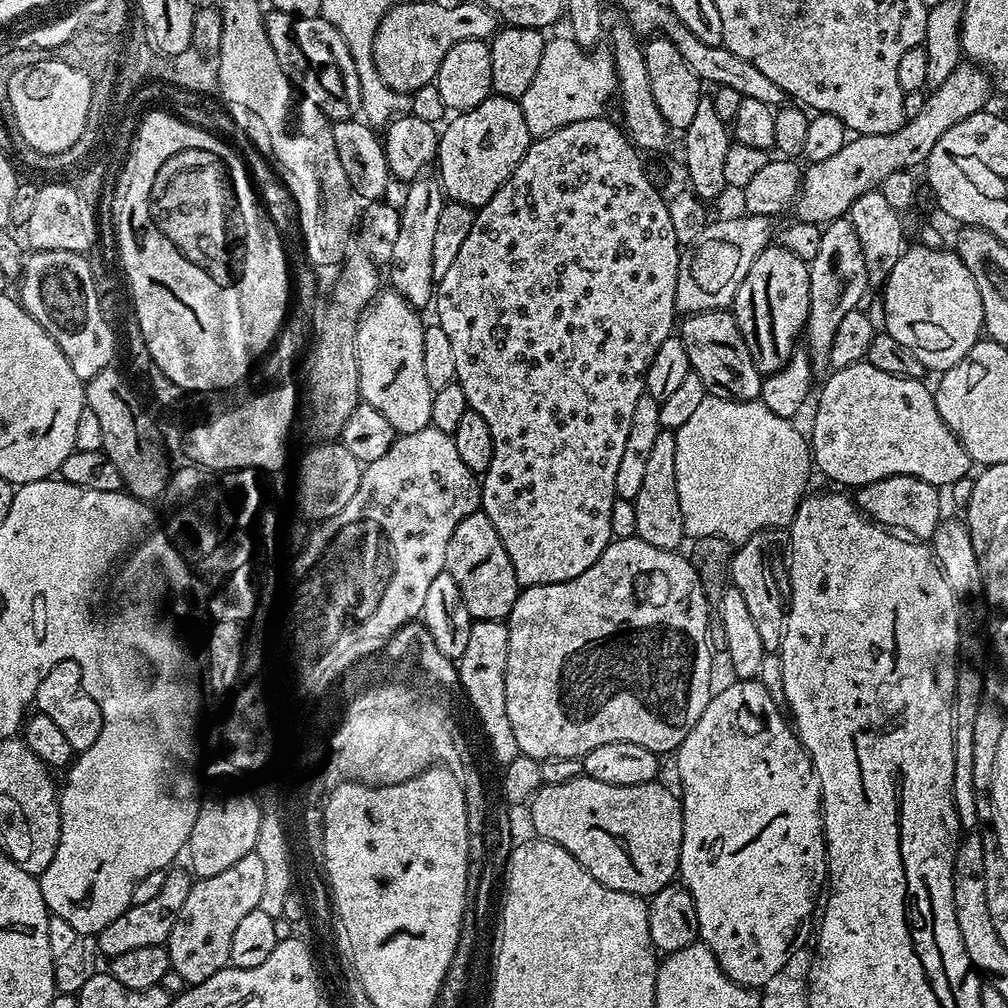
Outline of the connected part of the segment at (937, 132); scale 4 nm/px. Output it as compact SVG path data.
M961 62L954 70L954 74L950 74L950 78L946 78L946 82L942 82L942 86L931 89L925 95L921 112L914 118L905 119L898 132L853 135L842 146L842 150L838 150L838 154L825 158L823 162L808 164L802 172L800 194L794 201L795 215L811 224L821 226L830 224L833 220L847 217L853 202L862 194L879 189L883 180L888 176L895 172L916 170L919 164L921 167L927 161L930 150L934 150L934 146L938 146L938 138L942 138L942 134L946 134L946 130L950 130L950 126L958 126L958 122L985 111L989 107L988 99L991 98L992 92L994 93L994 80L989 73L987 76L984 72L988 73L983 67L977 66L975 63Z

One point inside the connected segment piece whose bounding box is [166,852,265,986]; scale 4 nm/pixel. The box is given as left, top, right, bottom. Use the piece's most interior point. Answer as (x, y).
(199, 945)

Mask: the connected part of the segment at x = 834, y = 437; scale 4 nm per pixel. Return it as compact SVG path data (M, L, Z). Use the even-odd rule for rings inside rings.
M861 362L859 364L851 364L845 368L835 369L823 381L824 384L820 388L820 397L816 400L816 417L812 420L812 432L810 431L810 447L812 450L812 463L817 473L821 472L828 480L833 480L833 485L843 486L848 490L859 490L865 488L870 482L878 482L882 478L890 478L891 476L913 476L927 484L937 486L950 486L954 482L958 482L958 478L969 475L970 469L973 467L973 460L968 457L966 450L958 442L956 435L946 426L946 422L942 422L942 418L938 414L938 406L936 405L936 397L933 389L924 385L923 379L911 380L905 376L895 376L894 374L886 374L886 370L878 370L878 366Z

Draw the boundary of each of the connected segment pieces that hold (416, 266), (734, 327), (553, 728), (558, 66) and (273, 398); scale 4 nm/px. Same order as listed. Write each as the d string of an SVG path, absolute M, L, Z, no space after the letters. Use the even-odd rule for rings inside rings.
M425 174L407 185L404 204L399 205L398 239L394 242L394 250L390 250L386 265L386 280L392 283L389 284L391 291L398 293L417 310L424 310L434 300L434 289L438 283L434 274L434 233L438 227L438 214L442 214L446 203L439 183L430 177Z
M719 308L685 315L679 321L678 335L686 346L691 371L702 378L707 395L727 400L760 399L762 374L756 369L754 358L742 338L742 330L738 330L738 322L731 311Z
M634 535L625 540L613 539L606 546L606 550L602 550L602 554L594 562L594 566L590 566L590 570L586 570L582 574L578 574L578 578L570 578L566 582L558 582L557 584L530 584L527 585L517 596L514 606L510 610L508 619L508 653L506 654L506 718L510 718L510 730L514 730L514 742L518 742L518 750L520 755L529 756L535 760L553 760L554 758L582 758L590 750L594 750L594 746L606 746L606 742L634 742L634 746L646 746L646 750L657 754L675 753L680 747L680 743L686 738L686 734L690 734L690 730L694 730L694 726L698 722L698 718L702 718L702 714L706 710L706 706L712 701L714 695L714 687L712 688L712 656L714 657L714 648L708 637L708 622L710 613L708 613L708 596L706 585L697 572L694 570L691 559L687 555L680 556L679 551L671 552L670 550L658 550L658 546L650 546L650 542L641 540L639 536Z
M571 35L556 36L545 39L542 58L538 70L534 73L533 80L526 94L520 96L520 109L526 117L526 126L534 138L539 138L558 130L562 126L570 126L570 122L586 122L590 118L601 118L605 115L604 107L613 103L617 95L616 60L607 47L600 46L595 50L585 50L574 42Z
M277 383L269 392L187 430L182 448L189 461L205 470L217 468L220 474L234 468L254 468L261 474L278 471L288 460L288 435L296 420L296 388L288 383Z

